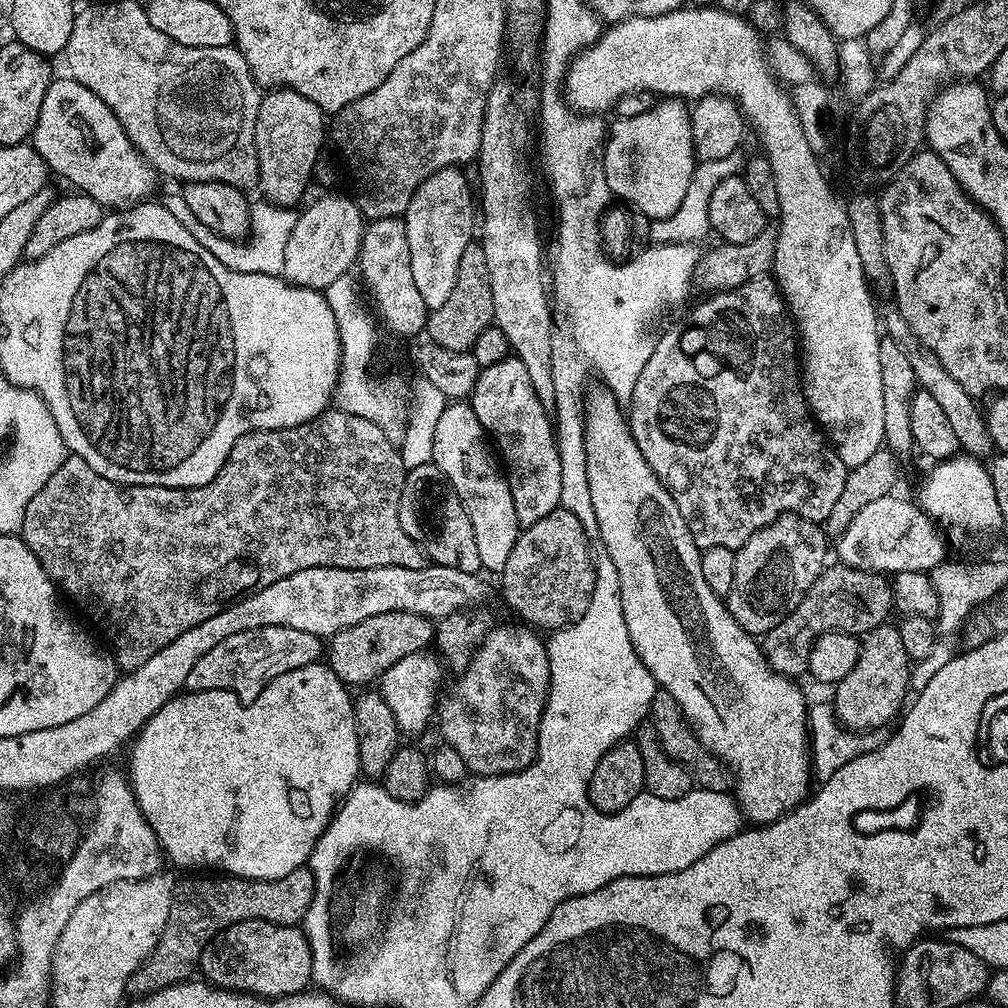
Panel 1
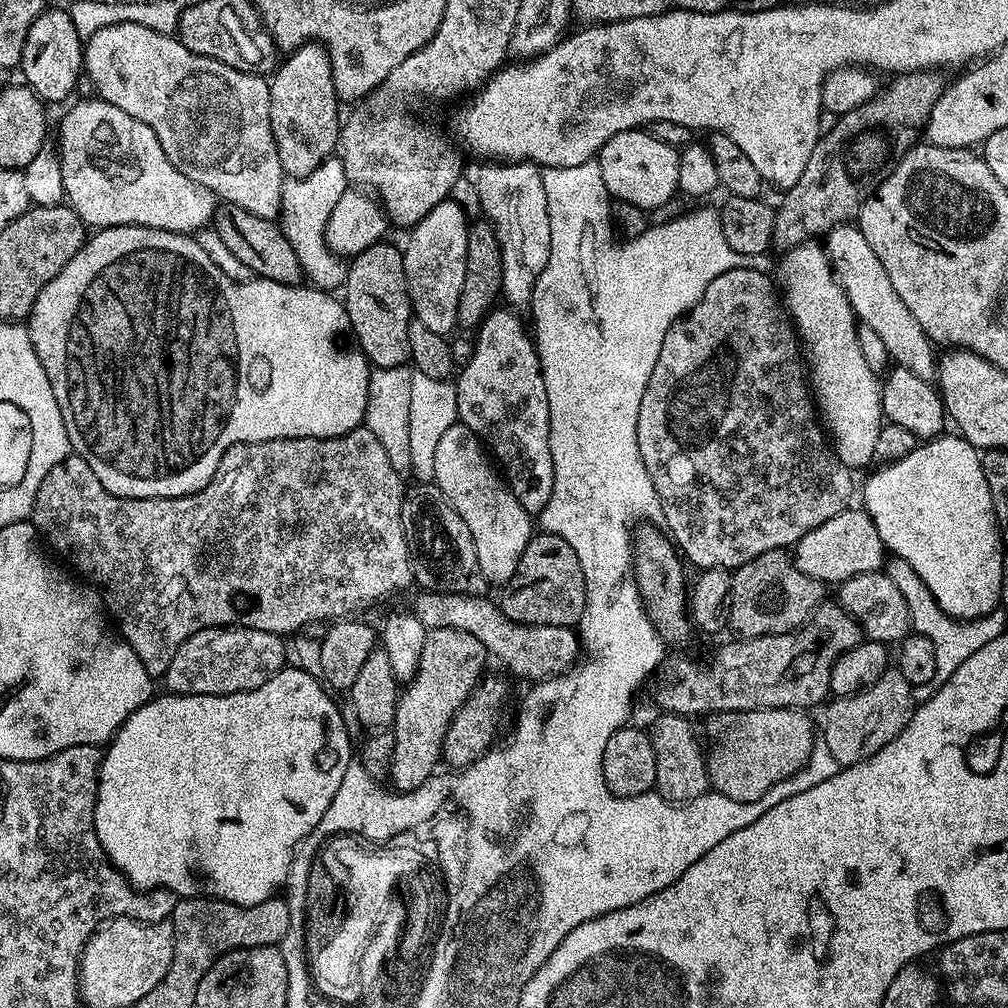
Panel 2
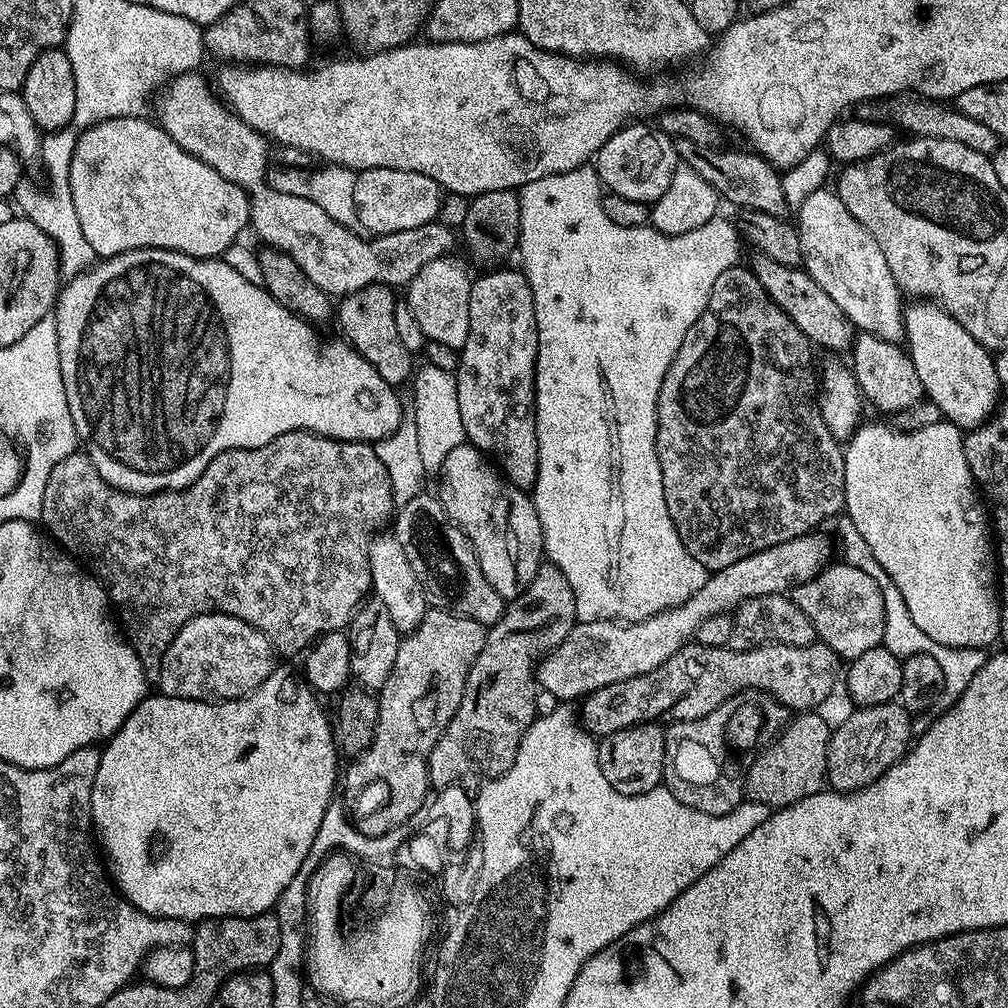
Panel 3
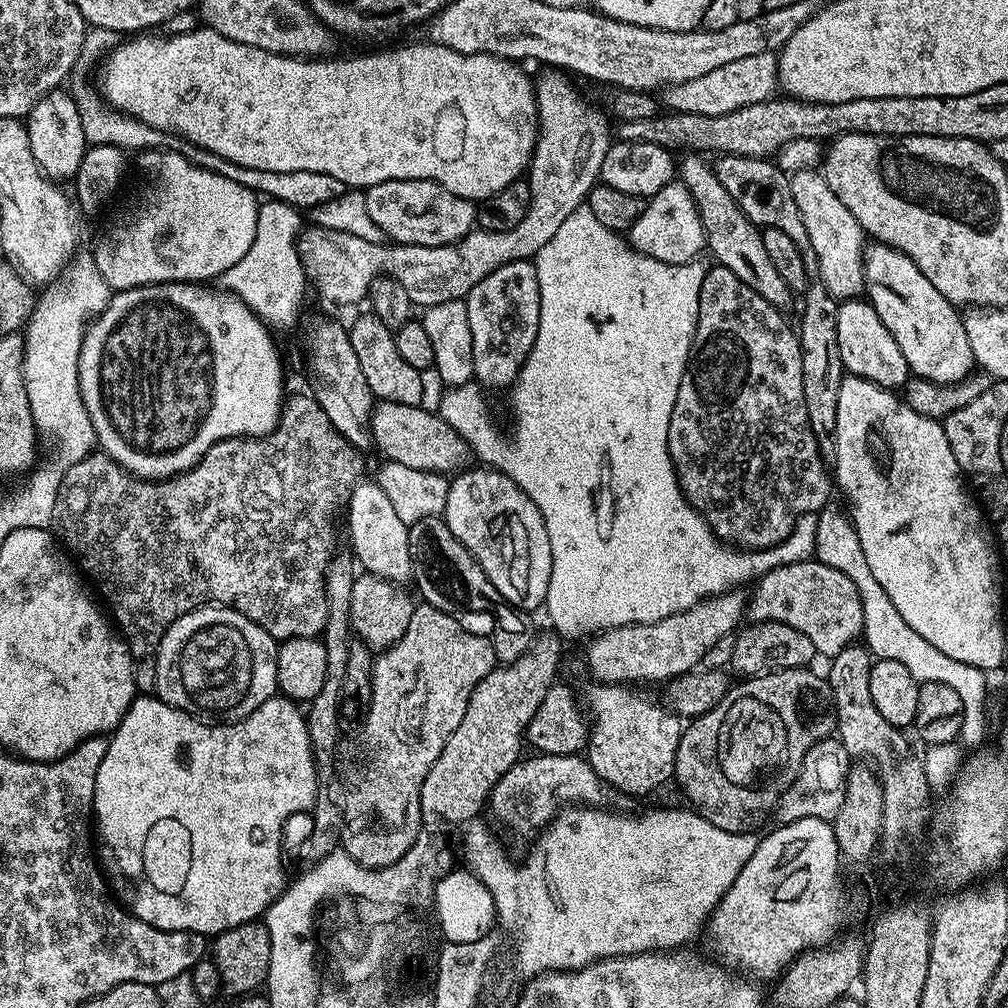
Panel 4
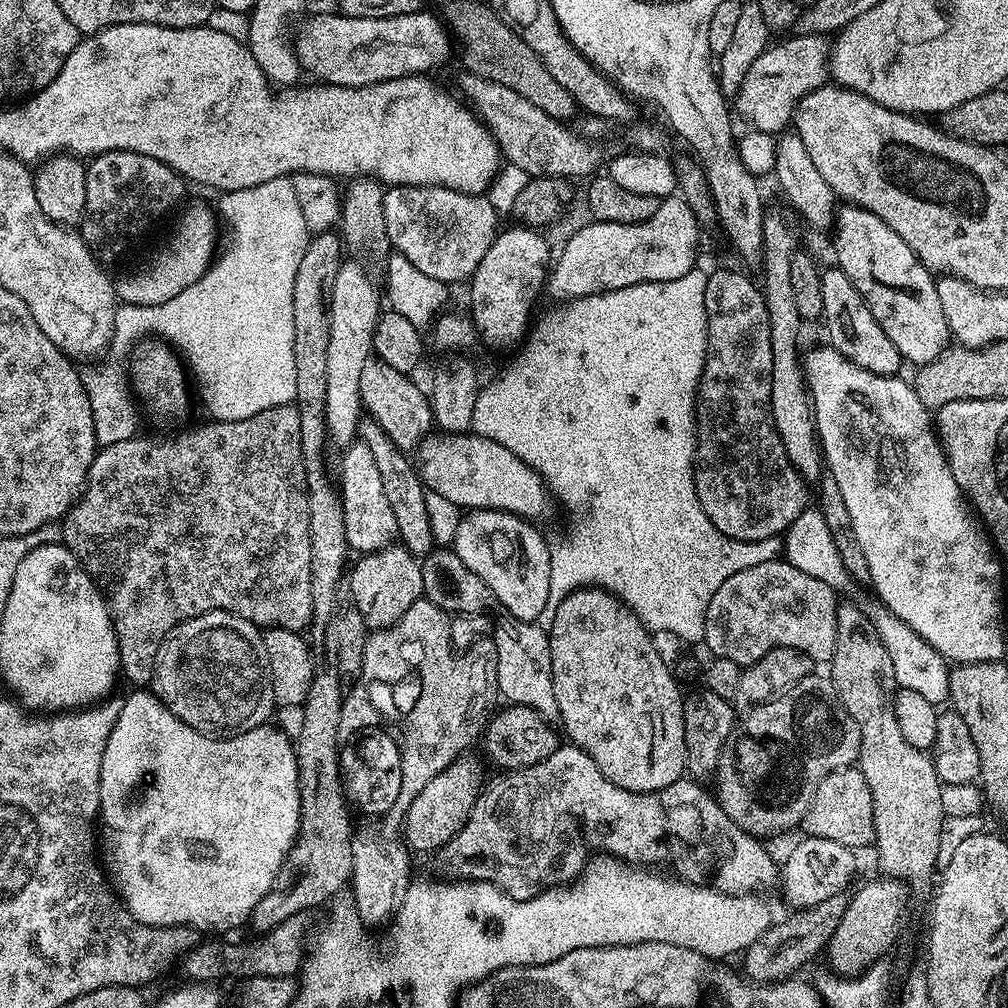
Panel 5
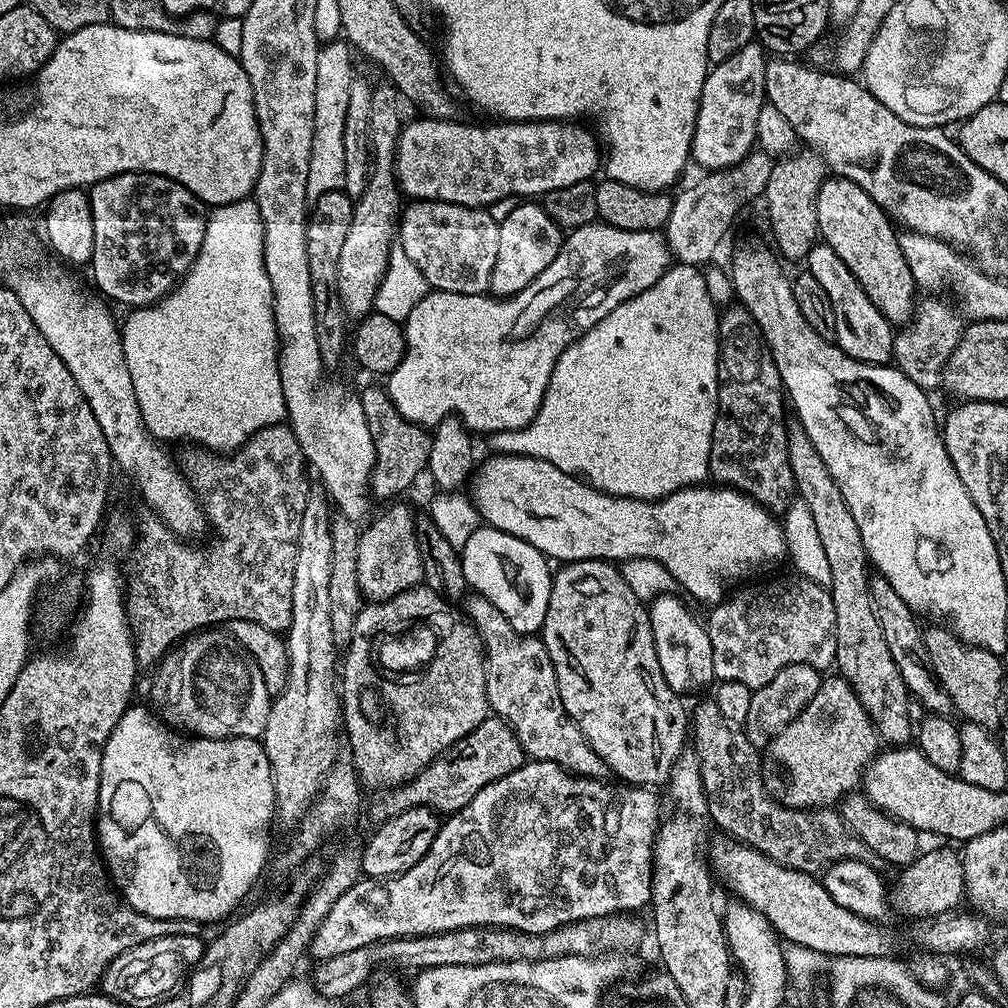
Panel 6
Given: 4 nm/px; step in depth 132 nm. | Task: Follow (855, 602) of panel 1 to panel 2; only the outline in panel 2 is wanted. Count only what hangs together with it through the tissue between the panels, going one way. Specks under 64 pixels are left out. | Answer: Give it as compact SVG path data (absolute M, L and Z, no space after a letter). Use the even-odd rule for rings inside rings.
M821 602L811 620L794 632L753 640L737 639L736 644L722 645L705 664L688 656L665 659L651 681L653 698L664 707L661 709L665 713L685 718L722 712L757 712L759 708L812 710L815 704L823 705L830 696L828 687L834 662L838 662L843 652L862 642L855 618L839 603L828 603Z

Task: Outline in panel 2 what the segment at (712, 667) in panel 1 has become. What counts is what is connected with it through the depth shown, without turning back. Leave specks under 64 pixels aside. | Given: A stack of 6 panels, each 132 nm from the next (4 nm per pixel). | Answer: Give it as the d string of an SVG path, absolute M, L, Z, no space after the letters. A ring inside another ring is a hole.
M644 528L634 536L634 571L636 585L640 591L640 598L644 602L644 609L648 611L657 632L664 637L669 645L680 644L688 636L690 629L690 592L684 588L685 561L675 543L663 531L656 528Z

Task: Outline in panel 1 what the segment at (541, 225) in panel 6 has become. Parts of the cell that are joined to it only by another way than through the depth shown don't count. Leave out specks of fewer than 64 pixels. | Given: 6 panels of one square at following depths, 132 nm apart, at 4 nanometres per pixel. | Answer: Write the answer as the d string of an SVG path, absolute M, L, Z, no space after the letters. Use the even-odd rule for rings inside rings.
M509 354L502 358L502 362L482 368L474 382L470 403L485 433L494 444L496 439L495 447L506 469L510 494L514 498L514 514L518 514L521 529L538 522L538 518L546 518L546 514L560 507L562 462L556 449L553 417L549 409L538 402L538 394L534 394L534 386L530 386L526 366Z

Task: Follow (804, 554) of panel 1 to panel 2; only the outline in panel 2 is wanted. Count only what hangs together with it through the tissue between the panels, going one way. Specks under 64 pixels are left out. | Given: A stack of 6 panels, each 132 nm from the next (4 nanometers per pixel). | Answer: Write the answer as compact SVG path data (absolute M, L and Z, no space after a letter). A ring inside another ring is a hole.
M787 551L762 554L732 572L728 619L731 631L736 631L741 640L794 632L811 620L816 607L825 599L824 592L825 585L802 574Z

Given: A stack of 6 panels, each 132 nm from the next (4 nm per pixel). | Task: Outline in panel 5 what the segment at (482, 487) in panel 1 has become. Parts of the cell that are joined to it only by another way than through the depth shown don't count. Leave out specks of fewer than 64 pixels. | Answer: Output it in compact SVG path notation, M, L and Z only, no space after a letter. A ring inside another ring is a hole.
M489 508L472 510L461 519L458 526L458 534L454 550L486 586L498 598L498 602L504 607L505 613L513 620L539 621L542 610L546 606L546 598L550 594L550 544L544 541L544 536L539 532L535 523L526 521L520 516L509 512L495 512Z

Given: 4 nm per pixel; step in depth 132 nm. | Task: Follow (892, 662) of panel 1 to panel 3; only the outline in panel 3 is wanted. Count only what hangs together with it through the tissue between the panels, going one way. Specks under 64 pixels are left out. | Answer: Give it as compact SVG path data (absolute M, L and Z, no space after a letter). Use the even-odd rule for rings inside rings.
M892 701L883 703L882 706L859 708L852 712L828 737L825 781L836 792L856 792L872 785L886 769L904 756L910 746L912 716L903 704Z

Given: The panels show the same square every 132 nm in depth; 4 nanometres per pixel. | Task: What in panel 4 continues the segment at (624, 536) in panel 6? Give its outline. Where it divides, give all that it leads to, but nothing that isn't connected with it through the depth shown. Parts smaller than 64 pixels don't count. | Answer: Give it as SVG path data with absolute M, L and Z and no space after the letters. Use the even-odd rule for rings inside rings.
M377 403L372 409L372 442L377 449L380 447L385 461L393 460L402 466L410 466L410 470L456 474L469 463L467 460L470 460L468 443L448 423L441 420L435 411L427 412L424 406Z

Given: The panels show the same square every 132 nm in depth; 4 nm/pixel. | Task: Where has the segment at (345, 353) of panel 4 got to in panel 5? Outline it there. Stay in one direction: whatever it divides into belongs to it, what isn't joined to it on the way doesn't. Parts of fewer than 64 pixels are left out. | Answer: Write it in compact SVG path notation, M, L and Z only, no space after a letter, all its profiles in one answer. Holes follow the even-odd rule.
M371 418L361 419L358 427L359 443L370 446L370 454L374 454L374 463L378 465L378 474L382 477L382 487L386 499L390 502L390 511L394 514L396 534L399 543L408 553L423 558L432 553L434 541L430 530L430 518L426 515L426 489L415 463L408 461L409 455L390 442L382 430Z

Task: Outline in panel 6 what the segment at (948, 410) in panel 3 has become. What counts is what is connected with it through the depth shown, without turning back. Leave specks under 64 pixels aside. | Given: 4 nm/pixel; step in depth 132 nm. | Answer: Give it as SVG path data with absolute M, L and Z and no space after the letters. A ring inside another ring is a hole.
M829 175L820 183L816 205L819 239L828 244L830 250L834 250L834 254L846 262L846 266L850 266L850 274L858 278L862 290L866 290L866 298L878 306L878 310L893 326L907 324L912 318L918 289L910 274L910 266L906 266L897 229L888 213L881 210L878 202L874 202L874 198L870 198L862 186L834 175Z

